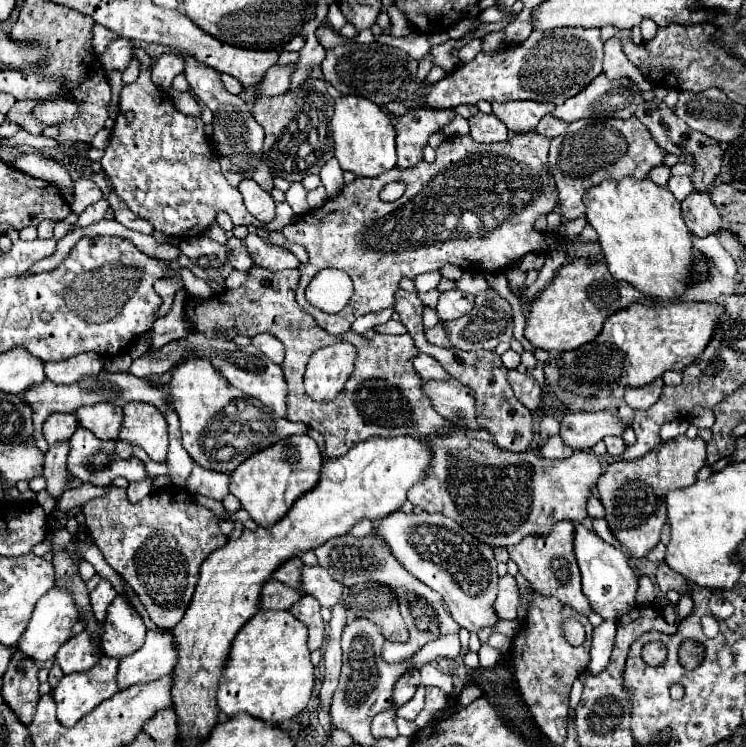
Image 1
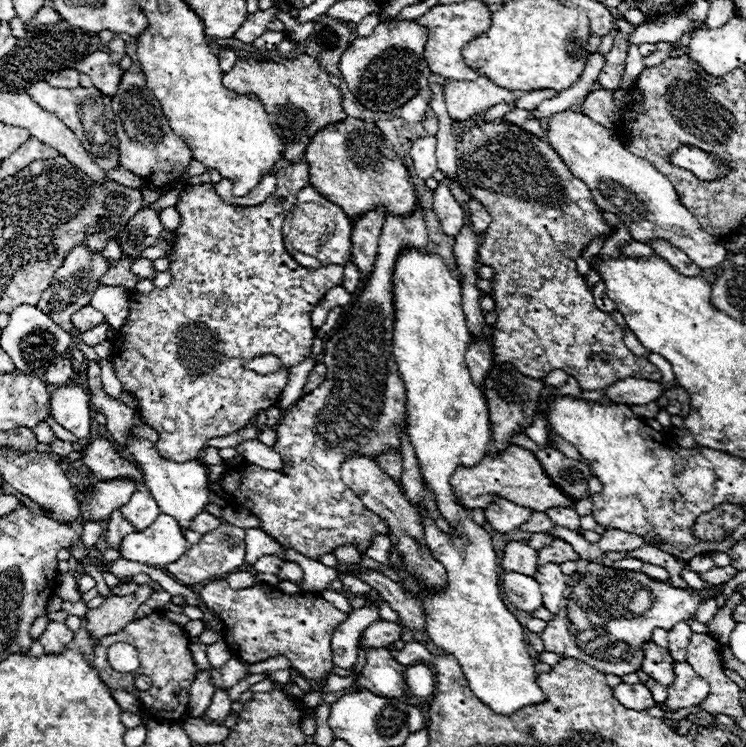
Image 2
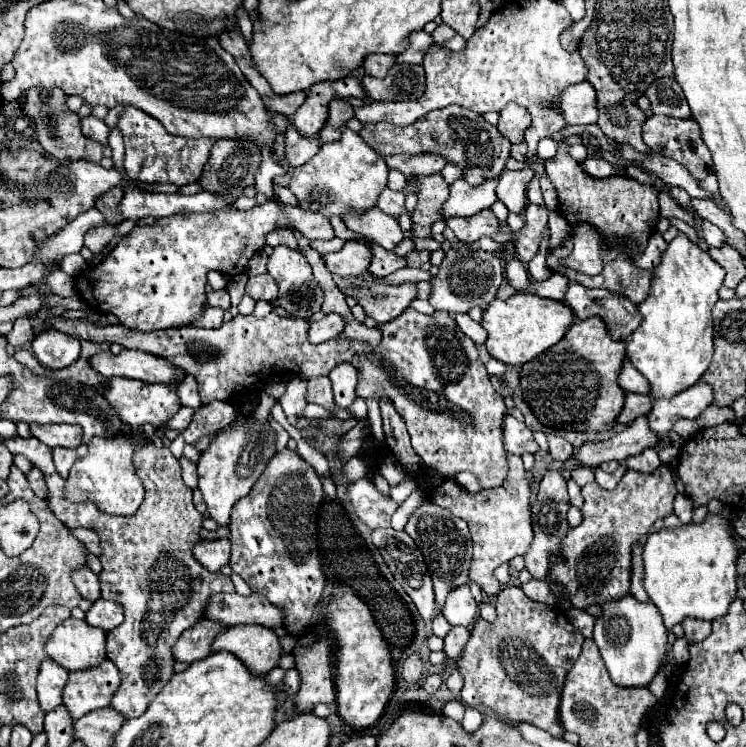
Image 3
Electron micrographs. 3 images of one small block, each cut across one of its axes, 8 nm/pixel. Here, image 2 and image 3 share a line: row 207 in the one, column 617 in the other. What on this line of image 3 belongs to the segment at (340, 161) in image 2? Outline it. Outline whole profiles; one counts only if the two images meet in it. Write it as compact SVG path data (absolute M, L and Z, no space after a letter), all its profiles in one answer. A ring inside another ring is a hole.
M600 318L578 320L558 344L522 366L522 398L550 428L610 430L624 406L626 392L618 386L618 374L626 360L626 342L610 338Z

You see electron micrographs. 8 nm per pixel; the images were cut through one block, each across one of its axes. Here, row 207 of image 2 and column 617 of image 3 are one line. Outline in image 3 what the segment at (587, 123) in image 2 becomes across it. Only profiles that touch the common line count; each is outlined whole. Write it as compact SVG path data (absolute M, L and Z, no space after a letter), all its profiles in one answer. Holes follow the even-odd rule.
M622 596L600 604L602 614L594 622L594 642L606 664L610 678L618 686L648 686L656 670L666 662L666 626L652 602L638 602Z

